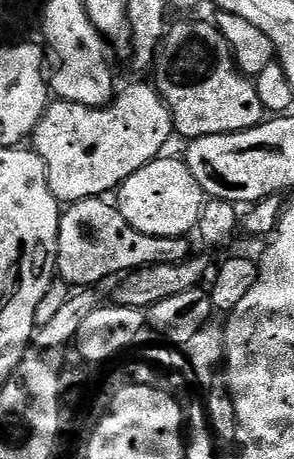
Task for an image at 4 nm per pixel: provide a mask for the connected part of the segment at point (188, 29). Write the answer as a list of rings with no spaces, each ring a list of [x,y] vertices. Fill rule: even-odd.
[[[177,22],[168,27],[167,33],[155,55],[156,85],[161,99],[169,106],[173,114],[173,128],[185,140],[211,136],[212,134],[230,134],[247,128],[255,128],[266,117],[265,106],[259,100],[256,85],[237,68],[233,50],[225,37],[209,22]]]

